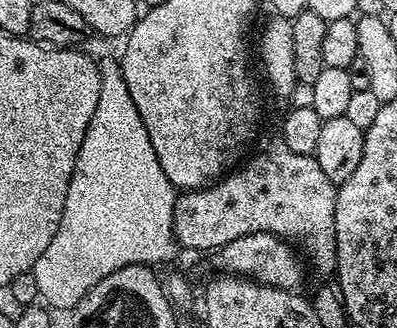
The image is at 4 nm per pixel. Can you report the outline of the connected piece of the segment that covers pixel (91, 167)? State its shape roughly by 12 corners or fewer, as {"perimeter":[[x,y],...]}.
{"perimeter":[[121,61],[31,270],[75,308],[102,278],[178,252],[177,189]]}

